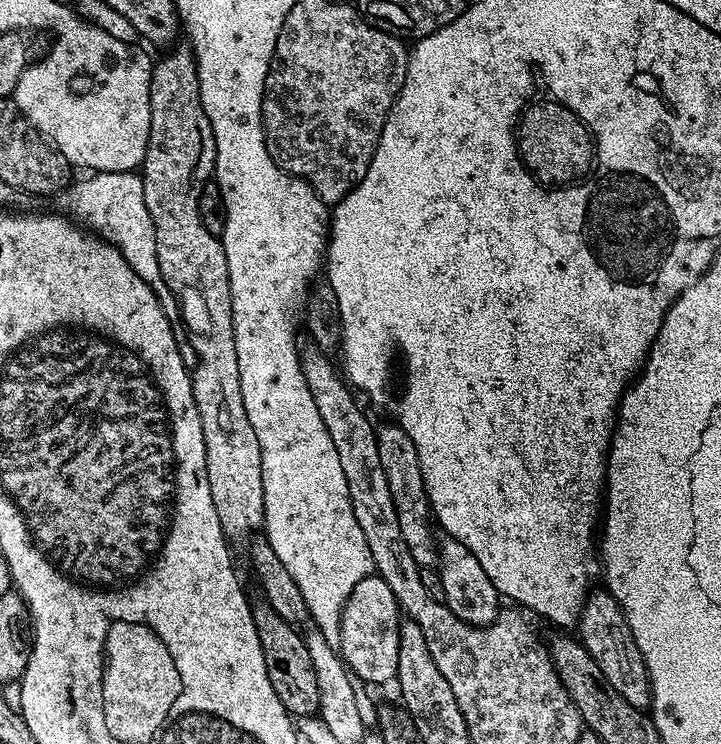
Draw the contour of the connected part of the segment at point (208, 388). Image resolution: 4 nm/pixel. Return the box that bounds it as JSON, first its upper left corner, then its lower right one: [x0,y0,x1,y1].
[142,51,264,542]

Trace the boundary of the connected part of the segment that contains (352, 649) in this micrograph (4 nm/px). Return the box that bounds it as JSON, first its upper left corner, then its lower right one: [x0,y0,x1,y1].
[336,574,400,684]

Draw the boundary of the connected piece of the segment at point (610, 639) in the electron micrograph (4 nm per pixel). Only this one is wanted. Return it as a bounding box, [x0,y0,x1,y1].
[578,591,652,710]

